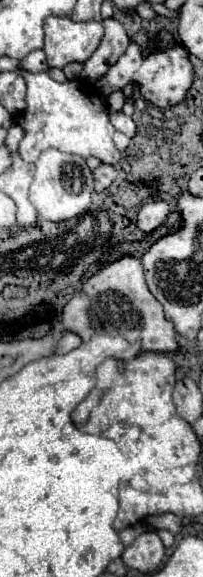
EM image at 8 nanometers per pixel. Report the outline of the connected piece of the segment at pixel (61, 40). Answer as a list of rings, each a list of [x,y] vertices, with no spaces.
[[[48,17],[44,21],[44,31],[44,53],[48,67],[64,67],[74,61],[84,63],[96,51],[104,35],[102,23],[76,23],[68,17]]]

